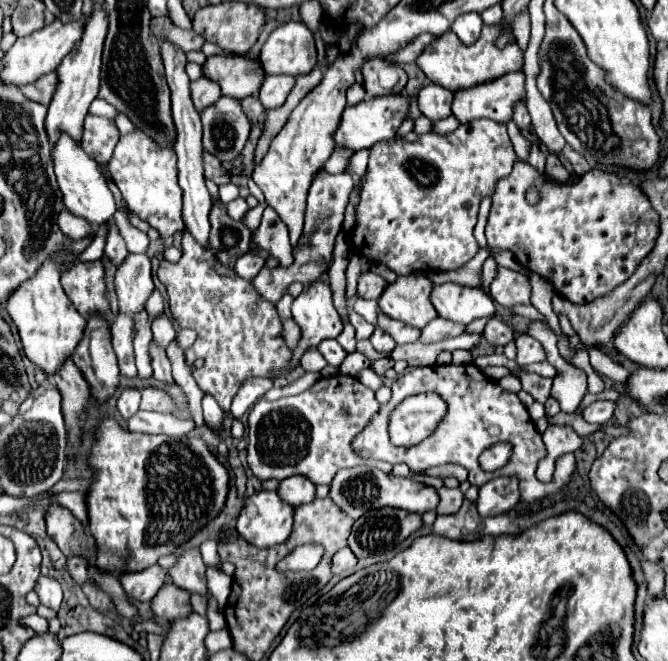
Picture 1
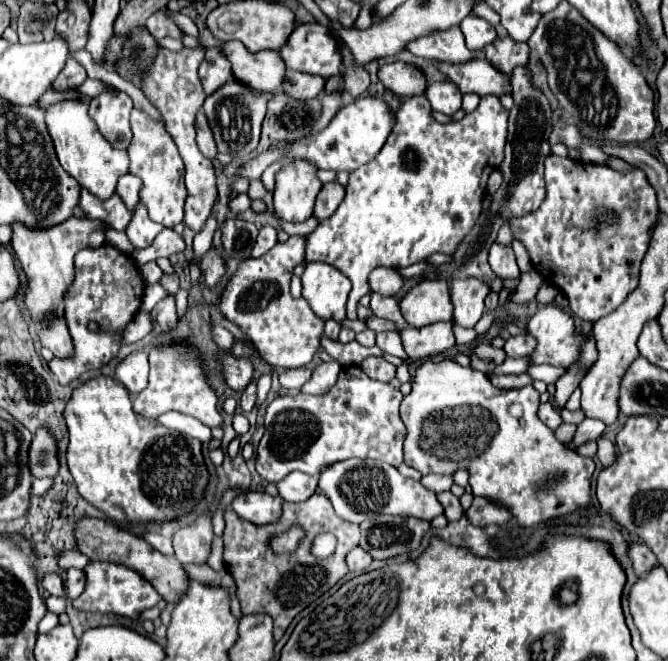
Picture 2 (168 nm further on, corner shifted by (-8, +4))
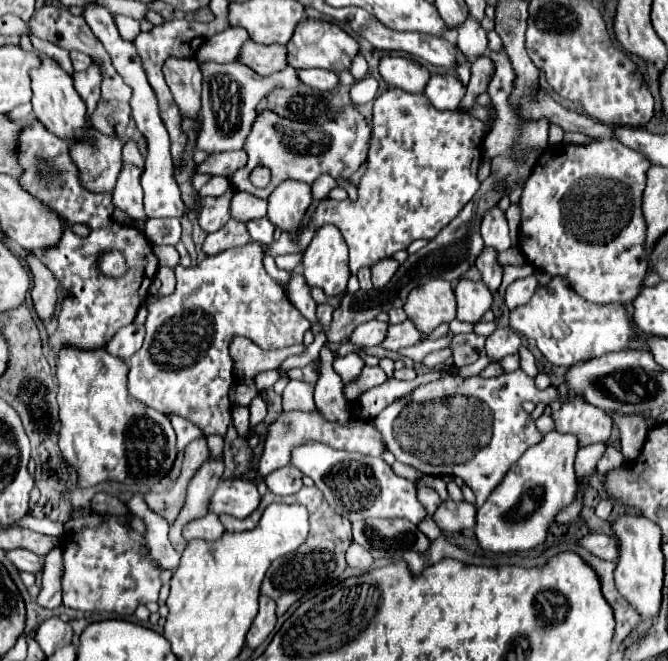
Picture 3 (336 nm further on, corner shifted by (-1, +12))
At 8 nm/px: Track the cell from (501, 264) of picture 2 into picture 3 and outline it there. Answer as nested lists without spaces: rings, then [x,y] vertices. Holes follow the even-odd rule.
[[[493,206],[489,212],[485,212],[485,216],[481,216],[481,236],[487,246],[497,248],[499,252],[511,246],[507,218],[499,206]]]

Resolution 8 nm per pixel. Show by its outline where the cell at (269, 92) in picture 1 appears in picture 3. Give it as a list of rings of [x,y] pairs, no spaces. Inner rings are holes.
[[[299,70],[303,84],[319,90],[333,90],[339,84],[339,76],[329,70]]]

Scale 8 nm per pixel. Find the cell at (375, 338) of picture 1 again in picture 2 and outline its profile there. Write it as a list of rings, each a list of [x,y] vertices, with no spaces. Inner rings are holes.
[[[380,332],[376,334],[376,346],[380,350],[384,350],[386,354],[398,356],[398,358],[406,358],[404,356],[404,346],[400,344],[400,334],[398,332]]]

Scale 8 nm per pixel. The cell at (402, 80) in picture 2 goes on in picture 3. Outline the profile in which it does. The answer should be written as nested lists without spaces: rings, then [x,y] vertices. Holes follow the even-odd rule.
[[[385,56],[381,58],[379,64],[379,74],[383,76],[383,80],[393,86],[393,88],[401,88],[405,92],[417,94],[425,90],[425,84],[429,80],[429,70],[409,58],[401,58],[401,56]]]

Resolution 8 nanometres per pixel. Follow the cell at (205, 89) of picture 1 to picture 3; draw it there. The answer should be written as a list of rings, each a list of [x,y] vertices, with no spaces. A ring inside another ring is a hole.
[[[229,26],[227,30],[215,34],[213,38],[209,38],[199,50],[197,50],[197,60],[199,62],[233,62],[239,56],[241,46],[249,40],[249,34],[245,32],[245,28],[239,26]]]

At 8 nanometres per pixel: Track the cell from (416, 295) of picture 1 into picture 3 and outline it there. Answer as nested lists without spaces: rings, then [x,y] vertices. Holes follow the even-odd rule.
[[[429,280],[409,294],[403,308],[419,332],[431,334],[439,324],[455,318],[457,300],[453,284],[445,280]]]

